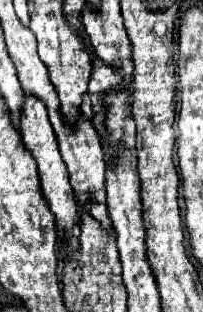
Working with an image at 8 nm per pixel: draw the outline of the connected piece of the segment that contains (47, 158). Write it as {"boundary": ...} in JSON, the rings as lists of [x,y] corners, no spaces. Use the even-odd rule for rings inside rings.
{"boundary":[[[26,95],[26,103],[22,107],[22,119],[20,119],[20,133],[22,133],[22,141],[26,145],[26,149],[32,153],[32,157],[36,159],[38,163],[38,173],[40,173],[40,183],[42,183],[42,191],[44,191],[44,197],[48,199],[50,203],[50,209],[52,213],[56,215],[56,223],[58,223],[58,237],[64,241],[64,239],[72,239],[72,237],[78,237],[78,227],[76,227],[76,217],[78,217],[78,211],[76,211],[76,195],[70,187],[70,179],[68,179],[68,169],[64,167],[64,161],[60,157],[60,149],[58,149],[58,143],[56,143],[56,135],[52,131],[52,125],[48,121],[48,113],[46,113],[46,107],[40,99],[34,99],[30,95]]]}

